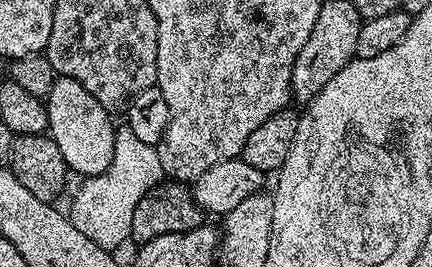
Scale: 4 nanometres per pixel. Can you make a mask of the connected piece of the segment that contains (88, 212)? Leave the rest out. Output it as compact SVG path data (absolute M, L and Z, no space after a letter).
M120 128L115 135L113 163L109 163L109 167L101 175L86 178L82 182L83 186L75 193L69 219L86 237L91 237L93 243L108 251L115 251L123 240L127 241L131 236L133 213L137 203L159 185L164 177L158 148L137 139L131 129Z

